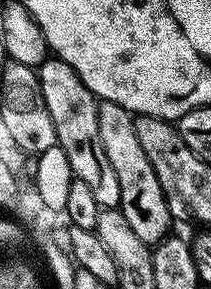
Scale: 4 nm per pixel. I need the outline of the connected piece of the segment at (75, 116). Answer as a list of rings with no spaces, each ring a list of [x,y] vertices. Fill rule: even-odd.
[[[52,56],[38,66],[41,95],[45,95],[45,107],[49,107],[49,119],[53,119],[55,139],[69,157],[69,167],[78,180],[89,183],[93,199],[97,199],[100,209],[117,209],[121,199],[121,187],[117,175],[113,175],[113,166],[101,147],[101,127],[97,123],[99,101],[94,93],[81,83],[77,71],[69,67],[60,57]]]

